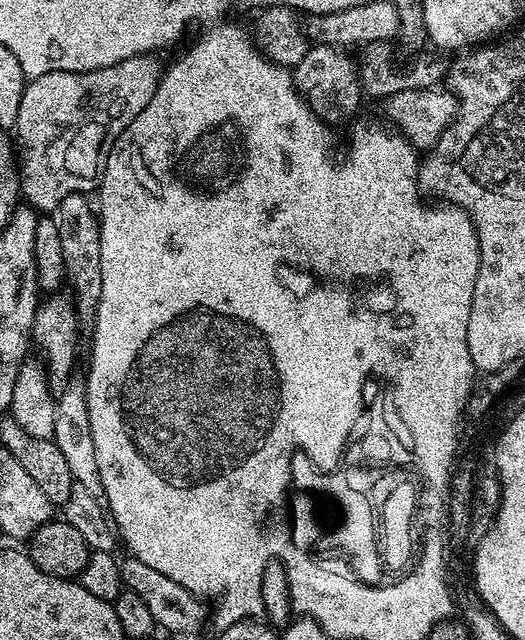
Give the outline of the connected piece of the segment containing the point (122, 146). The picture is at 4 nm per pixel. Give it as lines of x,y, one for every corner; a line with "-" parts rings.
221,21
213,25
173,66
166,68
161,74
161,82
157,84
155,95
147,107
123,132
118,135
113,144
113,150
105,164
99,182
101,193
101,209
99,205
99,220
101,222
101,298
97,308
97,320
93,322
93,354
89,357
89,373
85,377
85,398
87,411
91,415
91,435
95,439
95,460
99,463
99,479
103,483
104,504
111,514
112,524
119,534
123,545
129,548
132,556
138,557
143,563
168,579
181,584
189,593
202,599
217,597
217,613
226,617
226,622
257,619
265,609
265,597
261,594
261,584
265,581
265,565
270,564
270,557
265,554
265,541
283,531
285,517
283,516
283,499
287,497
287,481
285,481
285,449
293,449
293,441
301,441
301,479
305,477
305,459
309,459
309,479
327,479
331,475
341,475
363,461
367,455
365,443
369,439
377,439
383,443
405,443
411,445
411,451
427,451
427,453
391,453
391,475
409,479
409,459
437,459
445,470
448,469
449,458
452,456
454,442
454,422
461,402
465,400
465,392
469,383
469,366
465,349
465,320
471,314
471,303
475,295
475,279
479,275
481,256
479,255
479,239
471,219
457,205
448,203
425,203
423,194
417,187
417,170
419,168
419,153
402,133
388,124
377,121
361,121
353,129
349,137
349,158
346,161
333,161
329,154
329,133
326,122
313,112
308,103
301,98
293,82
292,72
286,66
276,65
267,59
257,48
250,30
236,25
233,21

